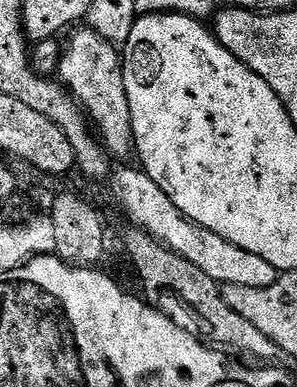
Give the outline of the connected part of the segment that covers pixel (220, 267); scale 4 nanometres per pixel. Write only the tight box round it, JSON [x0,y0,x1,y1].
[109,168,281,287]

